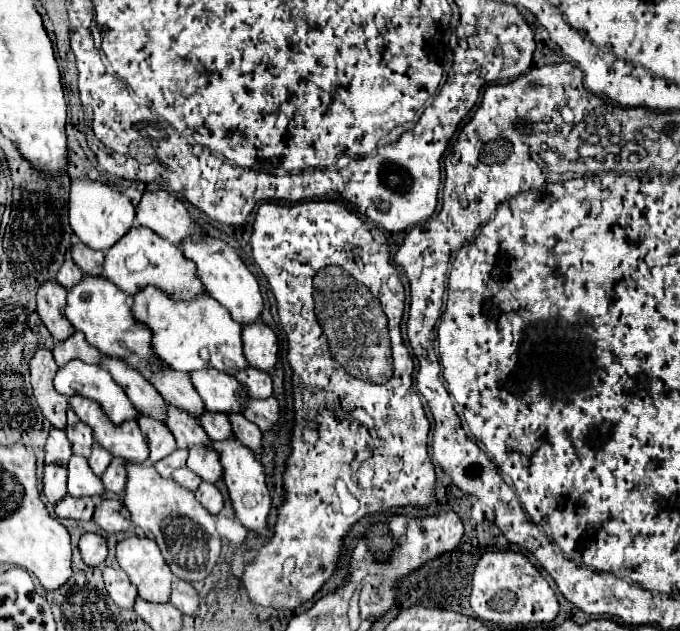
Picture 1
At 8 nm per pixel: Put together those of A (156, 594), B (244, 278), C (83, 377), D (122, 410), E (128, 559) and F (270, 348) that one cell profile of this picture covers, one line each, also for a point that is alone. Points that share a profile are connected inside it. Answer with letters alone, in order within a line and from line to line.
A E
B
C D
F

